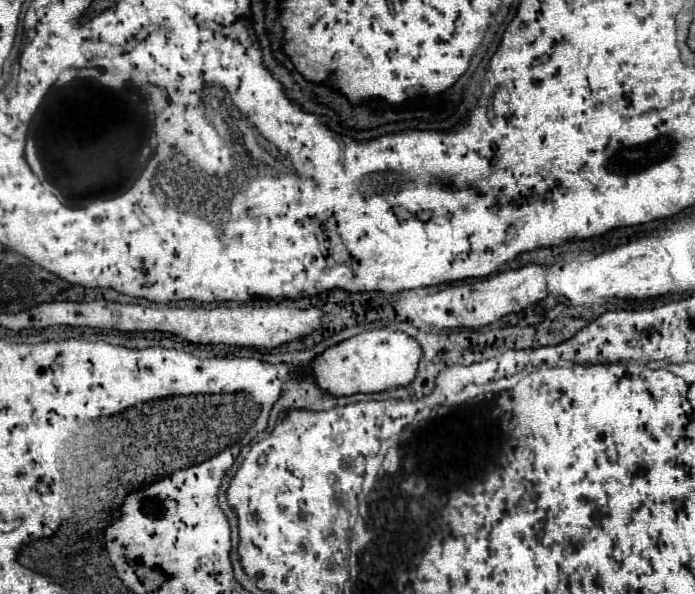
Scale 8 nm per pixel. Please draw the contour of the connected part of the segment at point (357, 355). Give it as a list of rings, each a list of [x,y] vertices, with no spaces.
[[[374,329],[360,333],[348,341],[330,347],[312,361],[312,371],[316,383],[332,395],[354,395],[354,393],[376,393],[384,389],[402,387],[414,381],[418,371],[418,359],[422,349],[418,343],[402,331]]]

